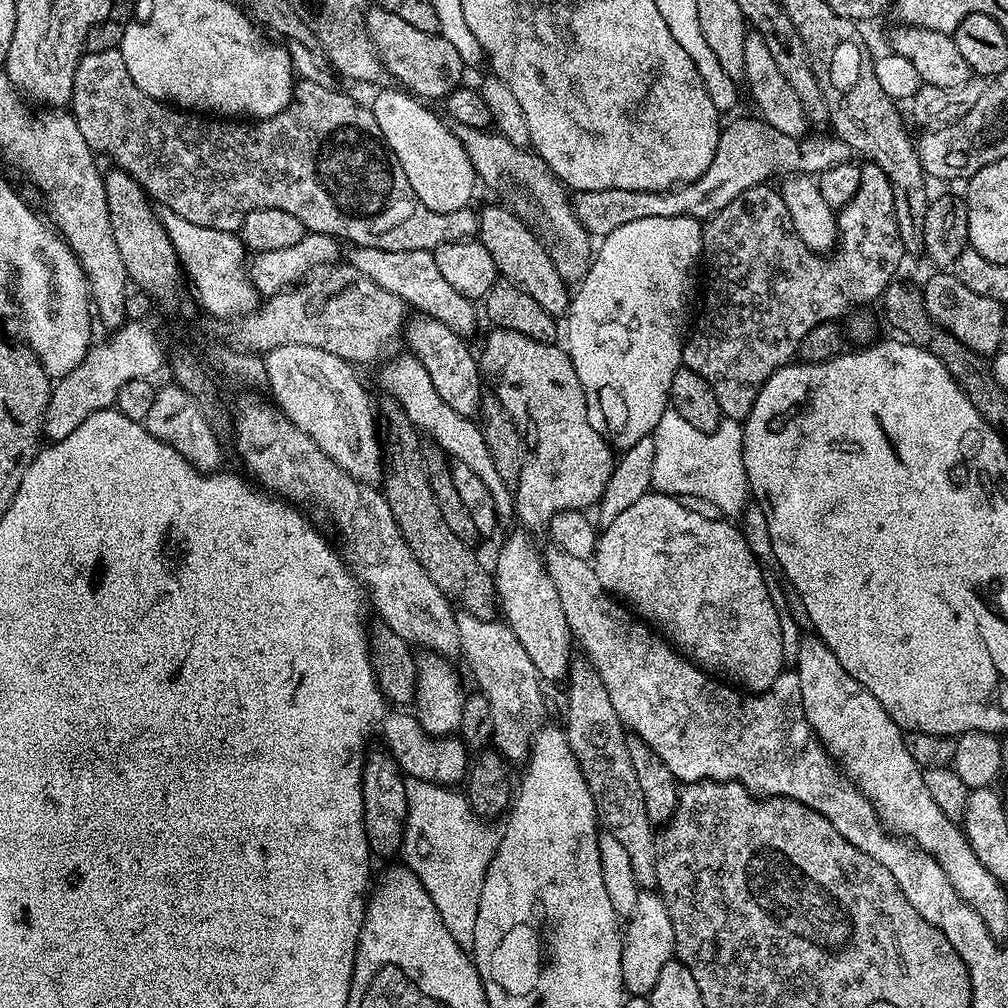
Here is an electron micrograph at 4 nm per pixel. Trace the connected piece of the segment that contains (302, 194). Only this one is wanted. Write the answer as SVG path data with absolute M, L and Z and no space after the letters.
M111 48L110 50L102 50L101 52L89 52L85 51L84 55L81 56L80 61L78 62L78 70L74 74L74 90L72 91L72 99L70 101L70 111L72 116L78 122L78 130L82 130L82 134L86 138L86 142L92 148L93 153L101 154L100 152L105 152L110 159L113 160L113 165L116 165L121 172L129 172L133 178L137 180L140 185L143 186L145 192L148 193L149 197L157 205L164 205L169 207L174 214L186 218L187 222L197 223L198 226L209 227L211 230L222 230L232 233L239 233L242 222L246 218L246 214L250 214L254 210L286 210L286 214L294 214L294 218L298 218L298 222L302 222L308 232L317 232L318 234L326 234L327 236L335 236L337 240L341 242L347 242L349 240L349 245L359 246L362 248L377 248L378 250L426 250L427 252L435 250L438 246L443 244L449 244L450 242L458 242L459 240L471 240L477 235L480 231L480 217L471 207L459 208L453 212L435 212L430 210L422 201L419 200L412 192L412 187L410 182L406 178L406 170L402 170L402 166L399 162L396 161L396 157L392 155L392 151L388 149L388 143L384 141L384 135L382 130L378 130L378 122L374 118L371 107L359 104L352 96L347 96L344 92L335 92L335 87L326 87L320 86L317 82L300 80L299 83L295 85L292 89L292 101L288 103L287 106L282 109L277 116L271 116L268 120L258 120L255 122L225 122L220 118L201 118L196 114L189 114L187 111L181 110L176 106L169 106L163 100L155 100L150 98L146 93L143 93L142 90L134 84L134 79L131 78L128 69L126 68L126 63L123 61L123 56L120 53L119 48Z

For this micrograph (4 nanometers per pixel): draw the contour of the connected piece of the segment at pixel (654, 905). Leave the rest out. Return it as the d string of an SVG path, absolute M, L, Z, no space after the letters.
M652 890L639 893L637 906L622 932L622 982L628 996L648 996L658 982L658 974L676 951L676 935L663 900Z

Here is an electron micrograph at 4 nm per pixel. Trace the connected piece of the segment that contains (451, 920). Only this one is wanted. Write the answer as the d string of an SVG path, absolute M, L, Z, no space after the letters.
M411 778L405 779L404 785L403 863L426 886L426 894L434 898L434 906L438 906L438 914L454 942L470 950L474 946L474 922L478 922L482 886L496 847L500 845L501 833L497 829L495 832L491 823L475 816L463 791Z

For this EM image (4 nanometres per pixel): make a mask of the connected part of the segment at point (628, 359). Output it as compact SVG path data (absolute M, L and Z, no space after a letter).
M675 216L674 218L638 218L638 222L629 222L628 225L622 226L619 230L614 230L614 234L603 237L599 241L598 247L595 249L592 257L592 265L590 270L584 276L584 279L579 281L578 287L580 288L571 293L568 302L568 311L566 313L566 321L568 320L568 344L566 343L566 351L570 362L574 362L574 374L578 374L578 382L582 386L584 391L584 407L588 413L588 421L590 426L594 426L594 430L598 432L600 436L603 436L613 449L623 450L634 446L634 442L638 442L642 438L651 436L652 431L658 426L658 422L662 418L662 414L669 407L670 401L668 399L668 391L670 390L670 382L674 382L674 374L682 367L682 357L684 355L684 339L686 336L686 327L684 328L684 319L688 316L688 303L691 302L692 296L688 292L692 292L696 288L696 268L698 272L698 265L702 260L702 224L701 221L690 218L689 216Z

